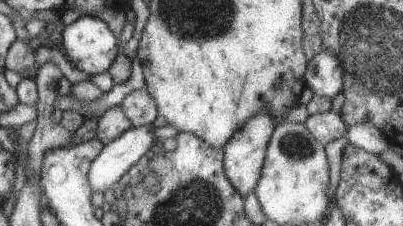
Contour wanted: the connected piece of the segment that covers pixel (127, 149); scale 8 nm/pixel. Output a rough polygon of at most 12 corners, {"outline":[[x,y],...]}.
{"outline":[[155,126],[104,144],[89,168],[93,192],[119,183],[156,139]]}

